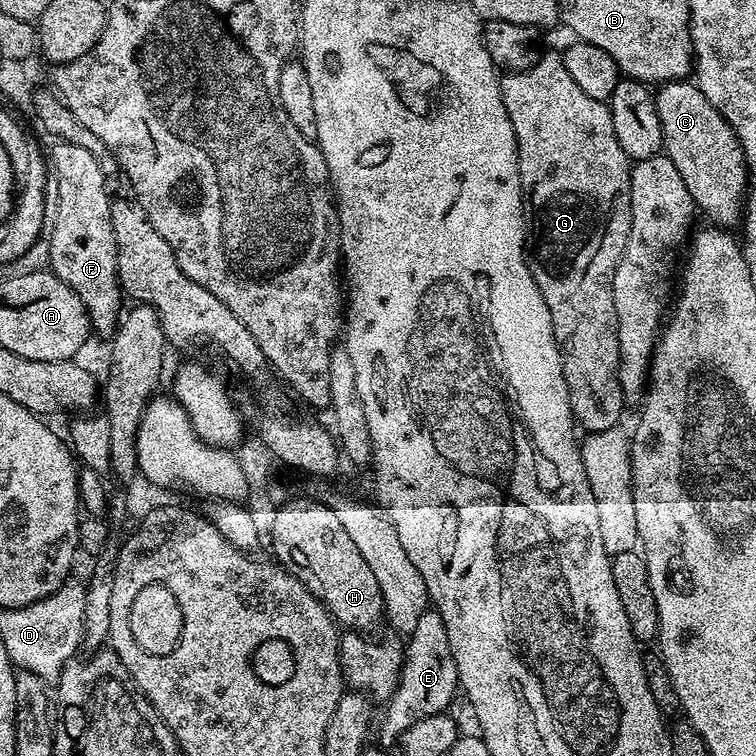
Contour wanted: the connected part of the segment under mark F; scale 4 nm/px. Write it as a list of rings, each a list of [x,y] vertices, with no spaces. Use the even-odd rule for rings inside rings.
[[[63,142],[53,143],[52,148],[52,160],[50,156],[50,172],[54,177],[54,215],[50,220],[50,231],[46,236],[46,244],[48,240],[48,260],[50,265],[50,271],[61,279],[62,282],[74,290],[74,294],[81,299],[81,302],[85,306],[85,310],[88,312],[89,322],[91,324],[91,331],[97,336],[105,336],[105,338],[111,337],[116,331],[117,324],[122,319],[122,307],[120,308],[120,300],[122,301],[122,289],[120,287],[120,275],[116,272],[118,270],[118,258],[116,257],[116,239],[114,238],[114,226],[110,222],[110,202],[108,201],[108,191],[104,185],[104,175],[102,174],[102,166],[98,162],[98,158],[94,154],[90,154],[90,150],[82,150],[82,146],[74,146],[73,144],[66,144]]]

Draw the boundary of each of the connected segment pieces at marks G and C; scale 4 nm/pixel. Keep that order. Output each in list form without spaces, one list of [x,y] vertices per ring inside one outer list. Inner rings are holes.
[[[545,51],[537,60],[534,66],[530,66],[521,72],[509,72],[500,76],[500,93],[502,94],[502,102],[506,106],[506,114],[510,114],[510,126],[514,126],[514,134],[516,135],[516,149],[518,150],[518,170],[520,171],[520,190],[524,193],[524,214],[526,217],[526,232],[530,237],[530,255],[527,257],[528,269],[532,271],[534,282],[538,286],[538,290],[542,294],[542,298],[546,298],[546,306],[550,306],[550,318],[554,326],[554,334],[556,335],[556,343],[560,346],[560,357],[564,359],[564,377],[566,378],[566,386],[568,387],[568,397],[570,398],[570,406],[572,407],[572,419],[576,421],[577,425],[585,433],[591,433],[602,430],[609,430],[621,423],[620,415],[624,412],[624,404],[626,405],[626,397],[620,379],[616,376],[618,374],[618,366],[620,365],[620,351],[618,350],[618,314],[614,310],[614,290],[612,283],[614,282],[614,270],[618,266],[618,262],[622,258],[622,254],[626,250],[626,242],[630,234],[630,174],[632,173],[632,164],[628,156],[622,150],[622,146],[618,146],[618,138],[614,134],[614,122],[612,121],[612,111],[608,109],[607,103],[602,100],[595,100],[590,98],[590,94],[585,94],[579,86],[574,83],[574,78],[570,78],[570,73],[566,70],[564,65],[563,55],[559,51],[548,52]]]
[[[687,79],[672,80],[669,84],[661,84],[655,89],[656,109],[658,118],[662,126],[662,138],[664,139],[663,155],[678,166],[678,174],[682,174],[682,182],[686,182],[686,190],[690,190],[690,198],[697,209],[700,208],[709,216],[713,225],[725,230],[732,230],[741,223],[744,210],[746,193],[749,191],[748,175],[750,169],[744,151],[740,145],[740,140],[734,134],[730,122],[722,118],[722,114],[702,94],[702,90],[697,88],[695,83]]]

